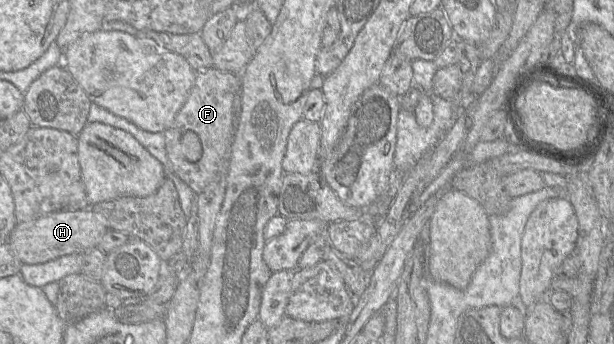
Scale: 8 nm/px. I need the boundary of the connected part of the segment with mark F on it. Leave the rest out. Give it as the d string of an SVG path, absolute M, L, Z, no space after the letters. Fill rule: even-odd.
M215 67L196 71L195 82L187 100L176 114L172 124L163 132L165 148L176 174L195 194L200 194L218 174L226 172L230 145L235 132L234 100L240 92L240 74L220 71ZM187 131L197 134L202 155L196 162L188 161L182 151L181 138Z

